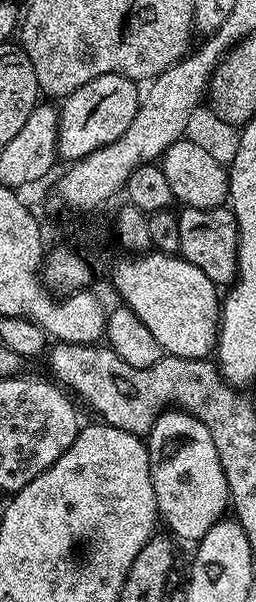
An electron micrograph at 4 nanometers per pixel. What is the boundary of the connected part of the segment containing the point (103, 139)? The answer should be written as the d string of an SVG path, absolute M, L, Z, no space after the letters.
M117 73L98 75L98 79L90 79L90 83L82 83L68 97L63 98L60 110L60 134L58 135L57 154L65 157L65 162L75 163L81 157L90 155L118 139L130 123L134 123L134 115L138 115L142 89L135 81Z

